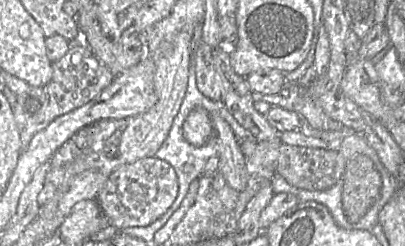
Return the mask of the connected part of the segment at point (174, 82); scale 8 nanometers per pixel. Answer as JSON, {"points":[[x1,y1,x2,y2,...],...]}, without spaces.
{"points":[[183,30,171,40,162,43,156,50,154,55,156,102,148,111,123,119,103,119,87,126,91,145,69,167,65,167,64,180,58,191,47,204,39,206,42,217,53,217,59,198,70,187,73,178,81,172,98,170,104,176,109,176,122,165,155,156,156,151,168,136,187,89,192,59,191,41,192,30]]}

